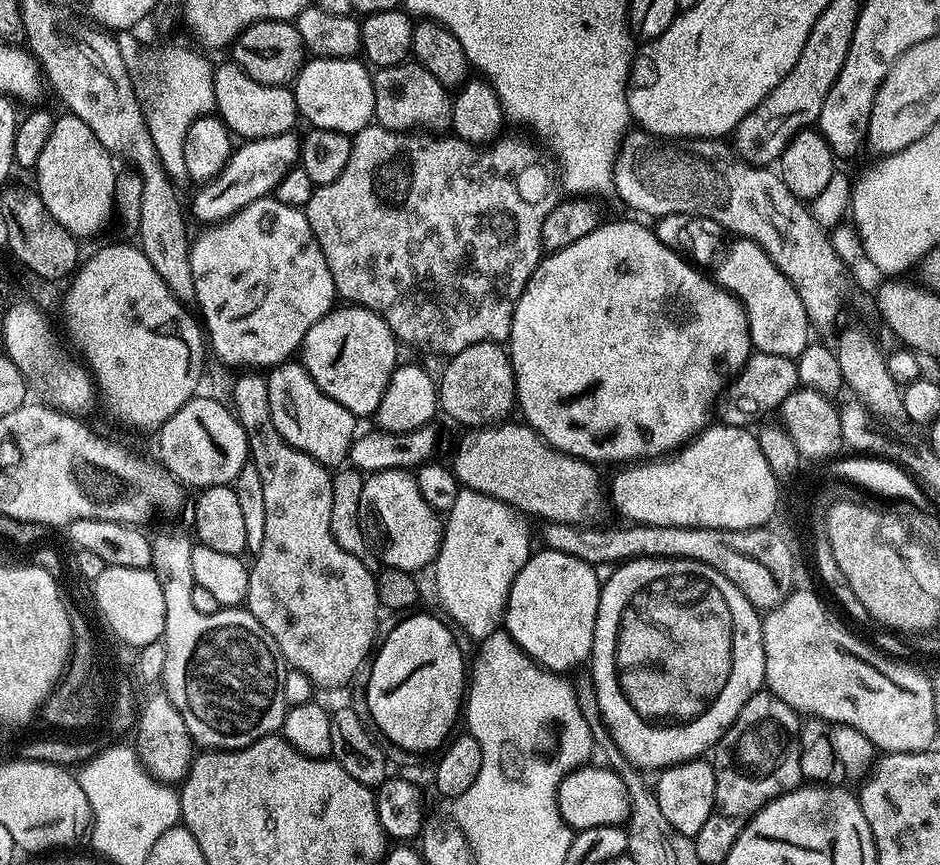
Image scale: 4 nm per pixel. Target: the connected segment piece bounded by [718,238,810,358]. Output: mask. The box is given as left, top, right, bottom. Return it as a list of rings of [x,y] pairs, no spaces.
[[[743,238],[735,243],[733,248],[731,245],[725,251],[724,259],[718,265],[718,283],[743,304],[744,312],[748,315],[753,349],[766,354],[799,357],[810,343],[810,325],[806,306],[802,306],[802,298],[798,298],[798,290],[794,290],[786,274],[774,266],[762,246]]]

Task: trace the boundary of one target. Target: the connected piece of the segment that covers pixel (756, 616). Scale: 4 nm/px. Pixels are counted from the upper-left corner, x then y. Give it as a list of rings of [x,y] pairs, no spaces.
[[[641,558],[626,560],[613,567],[611,578],[603,581],[600,590],[598,618],[594,622],[594,642],[590,655],[592,655],[590,671],[600,716],[604,719],[604,724],[608,727],[608,732],[614,738],[620,753],[640,770],[645,770],[644,768],[663,770],[671,768],[674,764],[682,764],[685,760],[703,757],[709,750],[715,749],[716,743],[724,737],[724,731],[738,718],[742,706],[746,706],[746,702],[750,702],[750,698],[765,687],[764,630],[761,613],[744,597],[742,590],[734,586],[734,582],[730,582],[709,564],[697,560]]]

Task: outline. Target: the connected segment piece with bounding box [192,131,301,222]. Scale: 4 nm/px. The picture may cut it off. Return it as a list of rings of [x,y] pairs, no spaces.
[[[295,131],[286,134],[278,134],[274,138],[262,138],[261,140],[250,140],[241,143],[232,153],[232,157],[226,162],[226,166],[217,174],[206,187],[200,186],[195,189],[196,197],[192,200],[192,212],[200,216],[205,212],[209,216],[209,221],[216,222],[221,218],[227,218],[233,212],[246,207],[250,202],[259,200],[260,197],[275,193],[278,182],[286,178],[286,174],[292,168],[297,167],[300,159],[301,137]]]

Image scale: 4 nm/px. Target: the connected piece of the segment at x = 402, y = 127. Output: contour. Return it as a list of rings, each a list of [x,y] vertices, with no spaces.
[[[415,62],[395,64],[381,68],[372,76],[374,106],[376,107],[375,123],[390,132],[412,134],[419,130],[424,134],[444,134],[452,127],[452,100],[449,93],[423,66]]]

